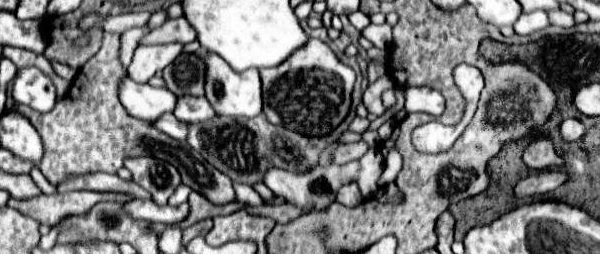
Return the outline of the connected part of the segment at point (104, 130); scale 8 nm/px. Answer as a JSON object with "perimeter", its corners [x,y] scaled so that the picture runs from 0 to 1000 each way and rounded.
{"perimeter":[[[175,126],[172,181],[152,228],[152,260],[135,268],[122,315],[122,354],[128,362],[125,378],[112,378],[112,394],[95,394],[92,425],[78,449],[58,441],[45,417],[28,417],[28,433],[48,465],[48,480],[58,496],[72,551],[75,598],[65,657],[72,693],[95,732],[115,685],[192,685],[205,654],[205,622],[212,614],[258,614],[288,646],[298,669],[305,724],[328,748],[355,803],[378,803],[395,787],[385,732],[385,701],[355,661],[312,559],[302,567],[298,551],[288,551],[272,520],[252,504],[248,480],[228,472],[208,441],[195,378],[198,307],[205,307],[208,291],[208,268],[198,252],[198,134]]]}

